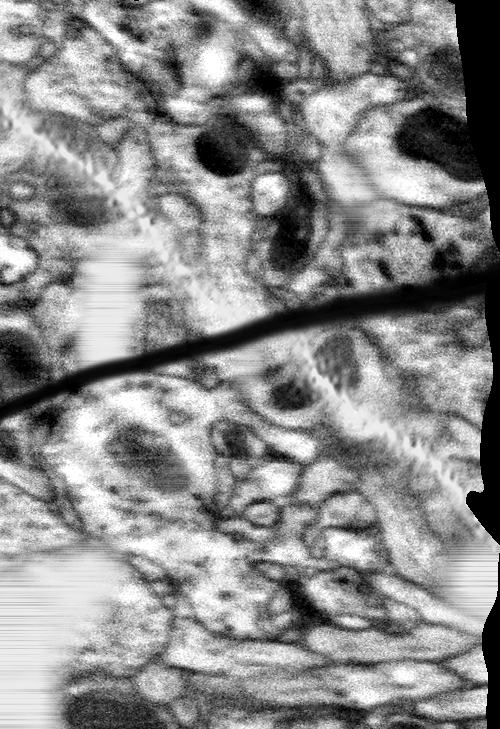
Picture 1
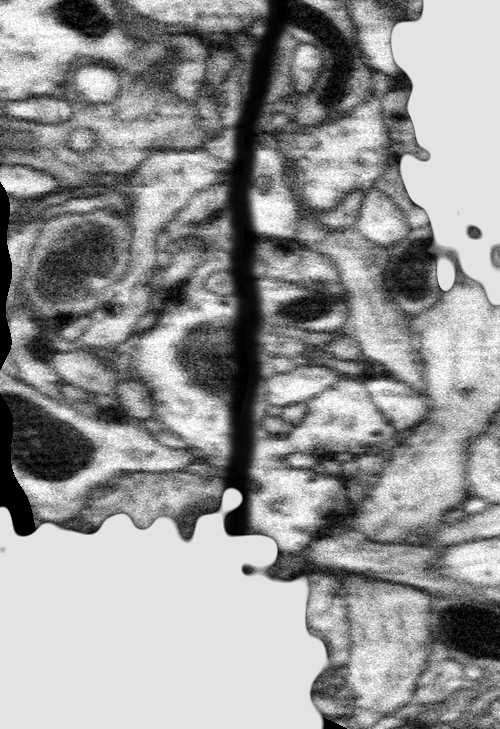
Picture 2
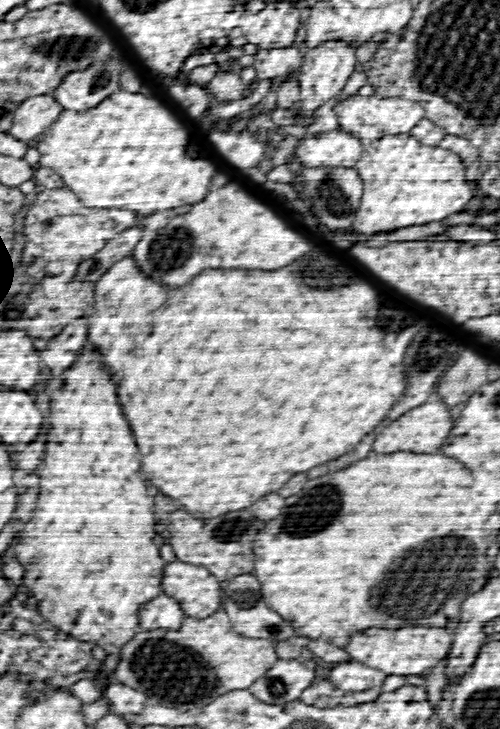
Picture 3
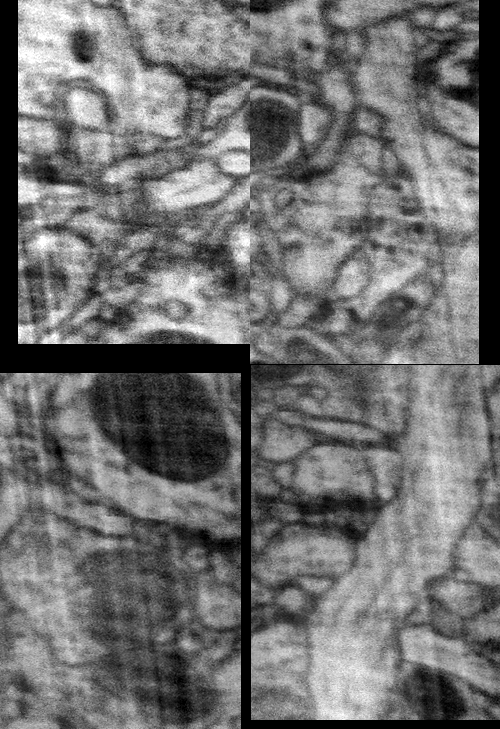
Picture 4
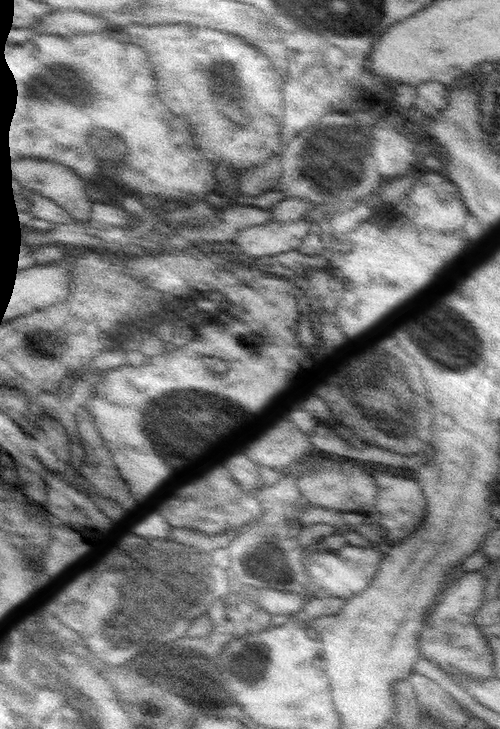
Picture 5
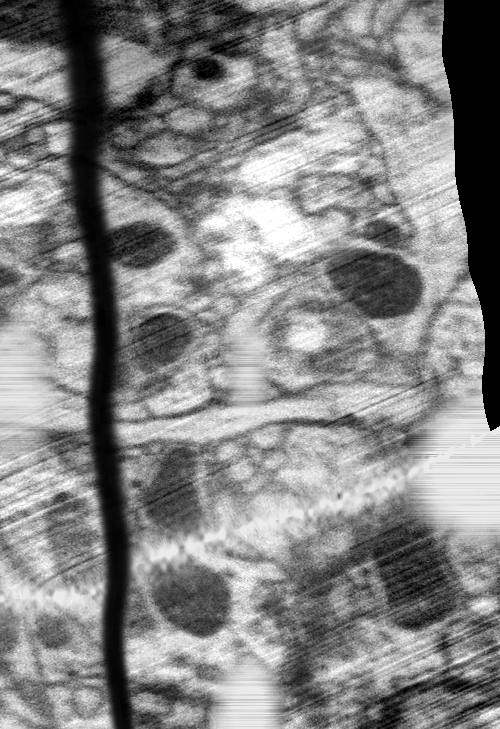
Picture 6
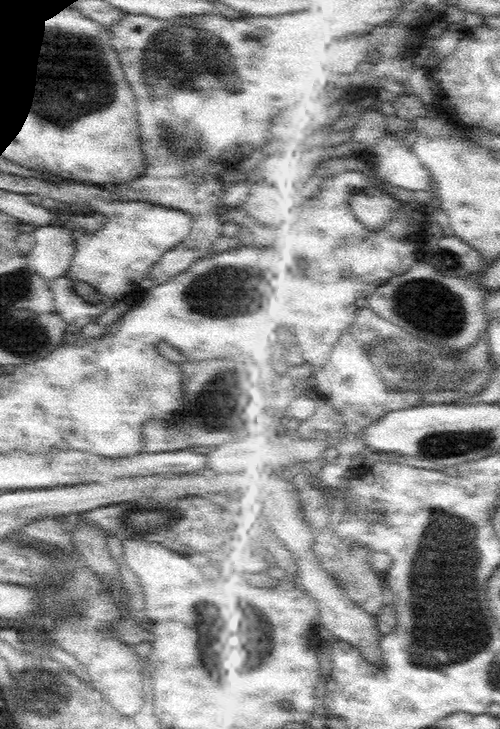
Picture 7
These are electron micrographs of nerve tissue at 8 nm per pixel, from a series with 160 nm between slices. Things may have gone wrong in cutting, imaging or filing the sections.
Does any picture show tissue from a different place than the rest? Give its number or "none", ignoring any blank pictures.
3

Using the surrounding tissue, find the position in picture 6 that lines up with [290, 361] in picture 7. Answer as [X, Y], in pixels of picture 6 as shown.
[221, 333]

